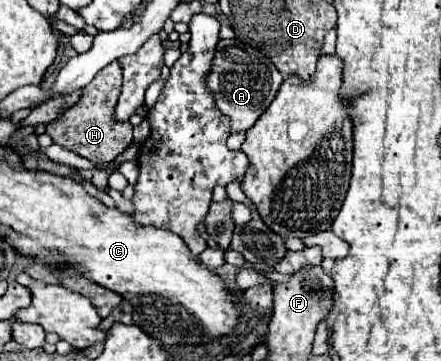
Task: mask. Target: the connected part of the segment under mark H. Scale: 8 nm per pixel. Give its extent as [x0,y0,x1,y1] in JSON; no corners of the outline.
[47,61,133,163]

